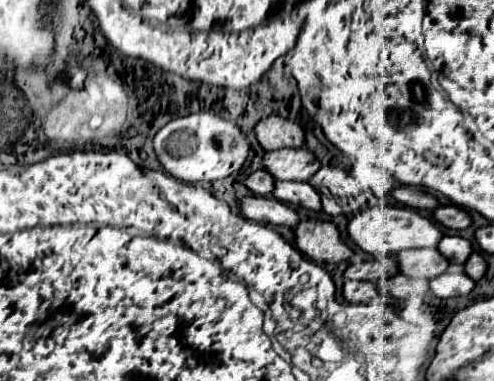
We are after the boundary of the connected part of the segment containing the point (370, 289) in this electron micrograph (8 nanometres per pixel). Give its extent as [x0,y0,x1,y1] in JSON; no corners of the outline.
[344,280,380,304]

